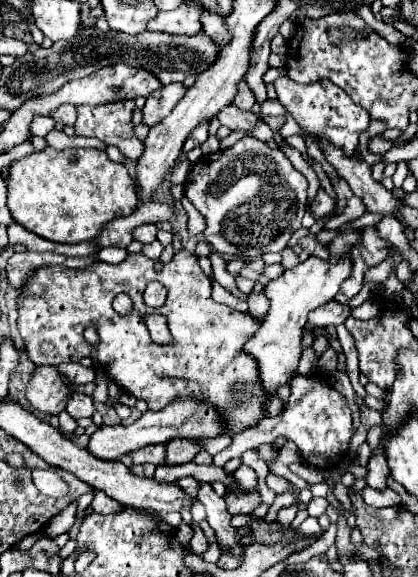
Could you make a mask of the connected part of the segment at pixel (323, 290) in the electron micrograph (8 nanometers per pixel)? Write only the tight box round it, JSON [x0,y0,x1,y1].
[243,230,361,396]

